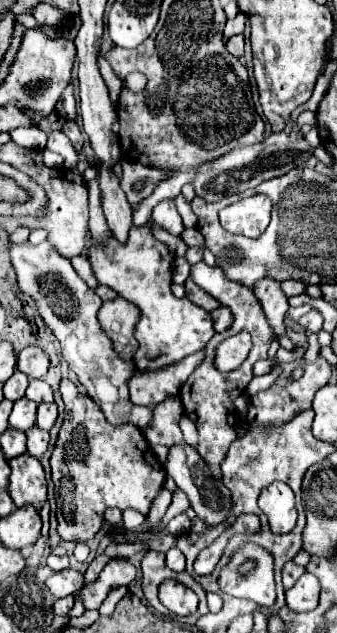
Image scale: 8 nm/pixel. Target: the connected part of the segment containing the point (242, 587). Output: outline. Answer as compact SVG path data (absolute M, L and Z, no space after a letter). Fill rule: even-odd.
M252 542L244 544L242 548L238 548L234 552L234 556L228 560L228 564L220 570L218 586L224 594L244 598L244 600L252 600L252 602L256 602L258 606L264 606L264 608L272 608L274 602L276 602L274 558L272 558L272 554L258 544L252 544ZM242 552L256 552L258 554L258 558L254 558L256 568L248 576L236 574L238 564L246 560L246 558L240 556Z

